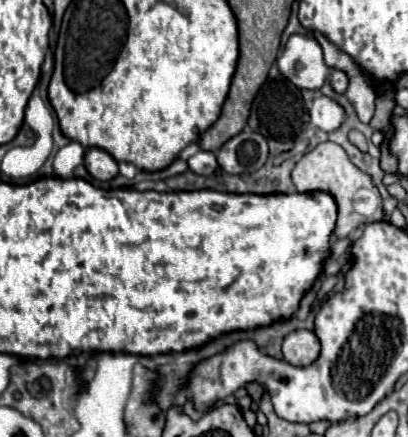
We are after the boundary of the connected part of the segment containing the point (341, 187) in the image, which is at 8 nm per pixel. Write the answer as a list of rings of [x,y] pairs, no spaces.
[[[319,143],[313,151],[305,153],[299,163],[295,165],[293,173],[291,173],[291,179],[293,179],[293,185],[299,193],[313,193],[313,191],[325,191],[329,195],[333,195],[335,203],[337,203],[337,227],[333,231],[333,235],[337,239],[345,239],[349,237],[359,225],[363,223],[369,223],[371,217],[363,217],[359,215],[355,209],[353,209],[353,193],[361,187],[367,187],[367,185],[373,185],[371,183],[371,177],[363,171],[359,171],[347,157],[347,153],[337,145],[337,143]]]

